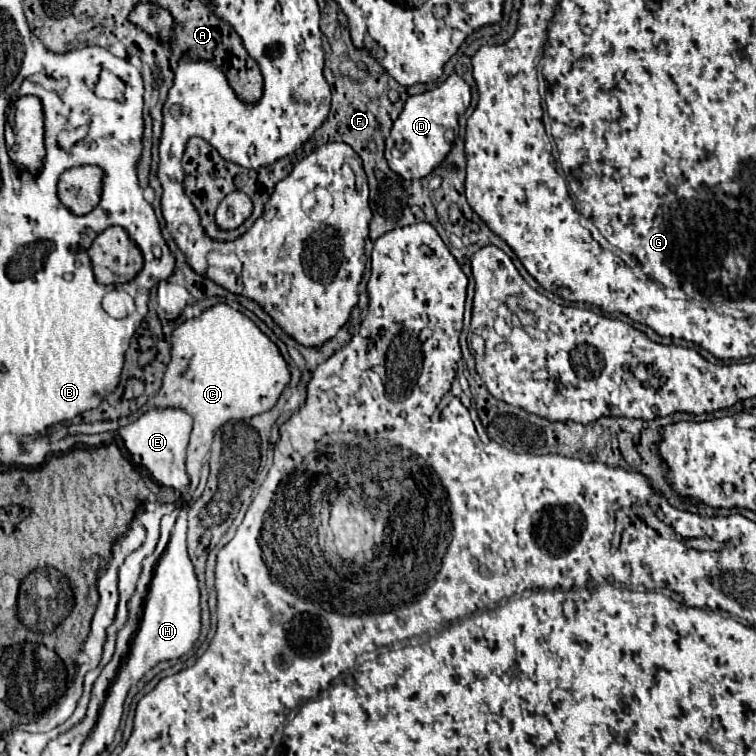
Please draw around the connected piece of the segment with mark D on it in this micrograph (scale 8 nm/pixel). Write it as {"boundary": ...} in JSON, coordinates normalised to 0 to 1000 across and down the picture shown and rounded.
{"boundary":[[[597,98],[583,114],[578,114],[567,122],[544,127],[536,135],[530,153],[522,159],[522,164],[517,169],[517,180],[512,183],[509,209],[515,214],[515,222],[520,228],[525,228],[528,233],[533,233],[536,238],[562,235],[594,204],[597,190],[589,188],[589,175],[604,172],[604,159],[618,146],[620,135],[623,135],[620,114],[604,98]]]}

